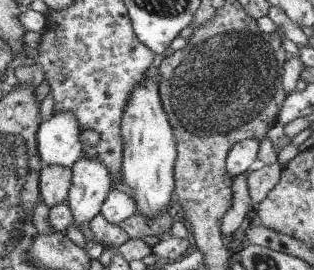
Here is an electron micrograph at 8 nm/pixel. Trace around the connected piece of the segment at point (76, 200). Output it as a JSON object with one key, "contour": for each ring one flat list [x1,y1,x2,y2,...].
{"contour":[[82,156,72,167,72,189,67,196,73,225,81,227,100,213,107,195,116,186,107,167,99,159]]}

